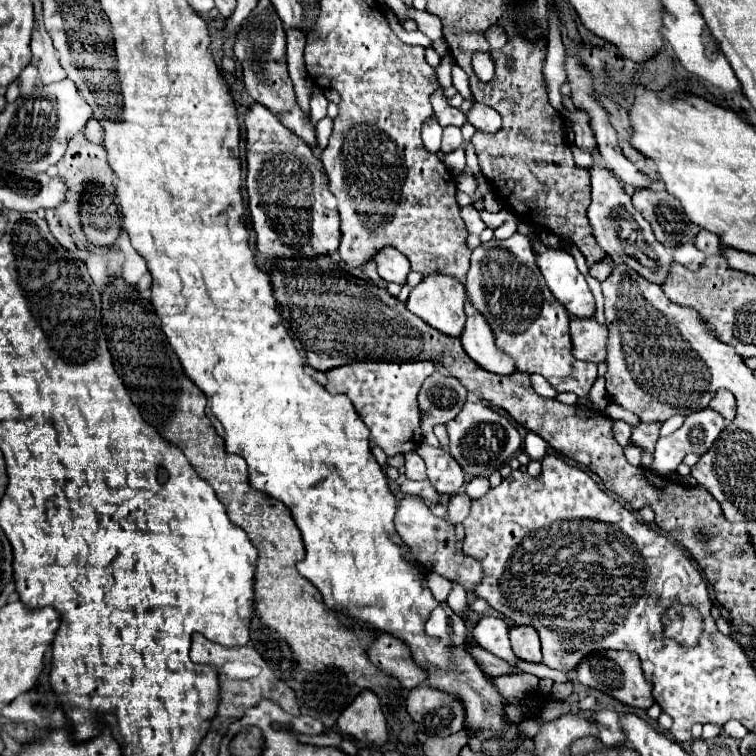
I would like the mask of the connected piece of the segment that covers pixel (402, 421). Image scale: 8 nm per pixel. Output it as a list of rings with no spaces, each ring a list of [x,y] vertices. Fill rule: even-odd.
[[[359,361],[329,369],[325,389],[329,393],[345,393],[359,417],[371,431],[371,445],[379,445],[389,457],[407,453],[421,445],[421,413],[417,405],[417,393],[421,381],[435,371],[433,361],[405,361],[405,363],[381,363],[381,361]]]

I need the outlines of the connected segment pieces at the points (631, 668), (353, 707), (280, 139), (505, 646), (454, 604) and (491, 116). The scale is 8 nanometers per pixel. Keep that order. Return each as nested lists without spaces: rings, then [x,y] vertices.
[[[605,651],[605,653],[589,653],[589,657],[585,657],[585,661],[581,661],[581,665],[577,665],[575,675],[579,679],[579,683],[583,683],[585,687],[593,687],[599,689],[611,697],[615,697],[621,703],[639,707],[639,709],[649,709],[655,699],[651,695],[651,683],[643,677],[641,671],[641,661],[635,653],[631,651]]]
[[[363,689],[337,719],[337,729],[361,743],[383,745],[387,741],[387,721],[379,697],[373,691]]]
[[[261,103],[247,111],[245,127],[249,217],[257,235],[257,249],[267,259],[331,255],[341,239],[339,213],[319,157],[281,123],[281,117]]]
[[[493,615],[481,617],[479,623],[475,625],[471,637],[483,649],[487,649],[493,655],[515,665],[515,653],[511,651],[511,645],[509,645],[509,623],[505,619],[493,617]]]
[[[453,585],[449,597],[447,597],[447,605],[457,613],[461,615],[463,619],[467,619],[467,611],[469,611],[469,599],[467,599],[467,593],[461,585]]]
[[[475,103],[467,115],[467,121],[479,131],[479,133],[497,133],[501,129],[501,115],[493,107],[485,107],[481,103]]]

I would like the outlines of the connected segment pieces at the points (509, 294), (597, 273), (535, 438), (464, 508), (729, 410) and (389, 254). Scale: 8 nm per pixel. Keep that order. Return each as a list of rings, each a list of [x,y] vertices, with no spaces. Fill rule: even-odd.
[[[515,233],[509,241],[491,239],[473,249],[471,269],[465,279],[469,303],[485,317],[495,333],[495,345],[513,357],[519,371],[543,375],[557,391],[573,391],[579,397],[589,395],[597,379],[597,365],[577,361],[569,337],[569,313],[549,293],[545,279],[535,263],[527,235]]]
[[[599,261],[597,265],[593,265],[593,267],[589,269],[589,275],[591,275],[591,277],[595,277],[597,281],[603,281],[603,279],[605,279],[605,277],[611,273],[611,269],[613,269],[613,267],[611,267],[609,263]]]
[[[529,431],[527,437],[525,437],[525,453],[527,453],[531,459],[541,461],[543,455],[545,455],[545,451],[547,451],[545,439],[541,439],[537,433],[531,433],[531,431]]]
[[[465,493],[453,495],[447,507],[447,521],[449,523],[461,523],[467,515],[469,515],[469,507],[471,507],[471,499]]]
[[[719,389],[719,391],[713,395],[709,407],[715,409],[717,413],[721,413],[727,421],[733,421],[733,417],[735,417],[735,397],[733,397],[733,393],[727,391],[727,389]]]
[[[385,247],[373,255],[373,261],[377,263],[377,273],[385,281],[393,281],[399,285],[405,283],[407,273],[409,273],[409,261],[403,253],[399,253],[393,247]]]

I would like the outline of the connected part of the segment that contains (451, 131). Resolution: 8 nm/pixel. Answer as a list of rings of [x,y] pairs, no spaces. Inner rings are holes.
[[[445,127],[443,129],[443,141],[441,141],[441,151],[447,155],[463,145],[461,129],[459,127]]]

